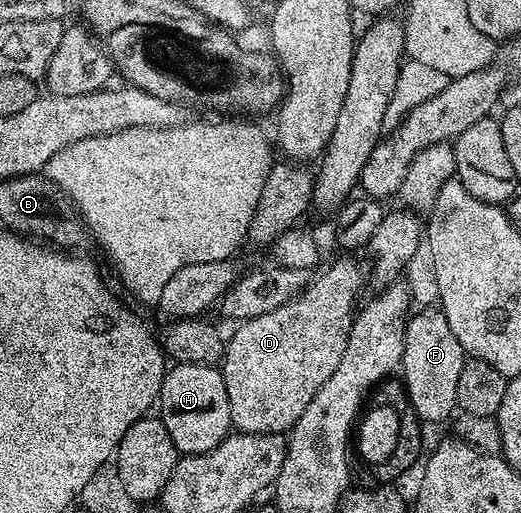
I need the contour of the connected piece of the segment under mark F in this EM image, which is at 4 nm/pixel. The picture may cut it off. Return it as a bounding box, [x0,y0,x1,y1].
[399,307,467,423]

